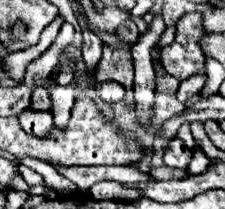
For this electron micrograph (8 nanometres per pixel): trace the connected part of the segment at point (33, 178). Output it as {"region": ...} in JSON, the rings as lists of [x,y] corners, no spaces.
{"region":[[[18,164],[18,170],[19,174],[25,178],[25,182],[27,182],[27,184],[31,184],[31,186],[35,186],[35,184],[43,182],[43,178],[41,178],[41,176],[39,176],[35,170],[31,170],[31,168],[25,165]]]}

